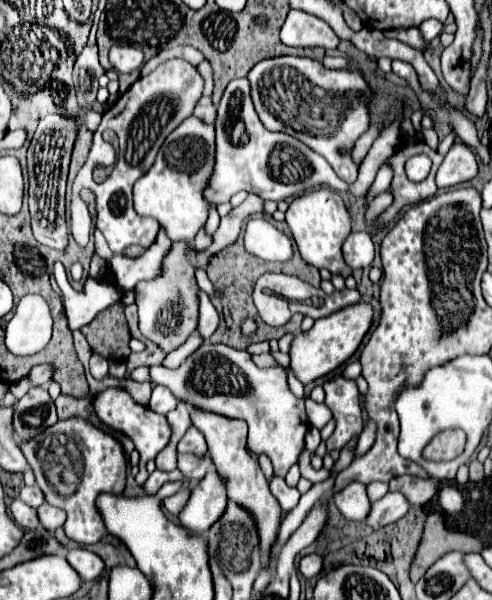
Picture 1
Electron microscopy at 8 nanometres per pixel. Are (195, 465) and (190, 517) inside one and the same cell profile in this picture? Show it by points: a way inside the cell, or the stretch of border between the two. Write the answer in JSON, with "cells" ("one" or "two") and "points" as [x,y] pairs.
{"cells":"two","points":[[195,483],[201,481],[208,474],[208,471],[213,470]]}

